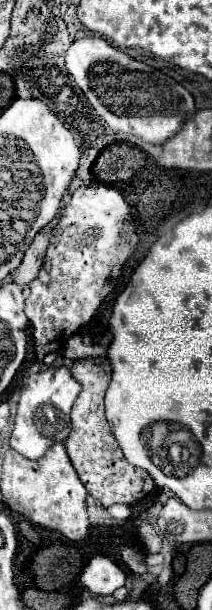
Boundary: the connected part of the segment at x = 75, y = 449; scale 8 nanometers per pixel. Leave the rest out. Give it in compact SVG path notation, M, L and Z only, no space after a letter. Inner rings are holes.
M107 356L99 358L85 358L77 360L71 368L73 378L81 384L81 394L77 396L73 410L71 410L71 434L65 440L67 454L85 484L87 492L97 498L105 508L111 504L133 504L145 496L147 480L151 480L145 470L129 464L115 442L111 428L105 420L105 406L103 406L103 396L111 380L111 366Z

